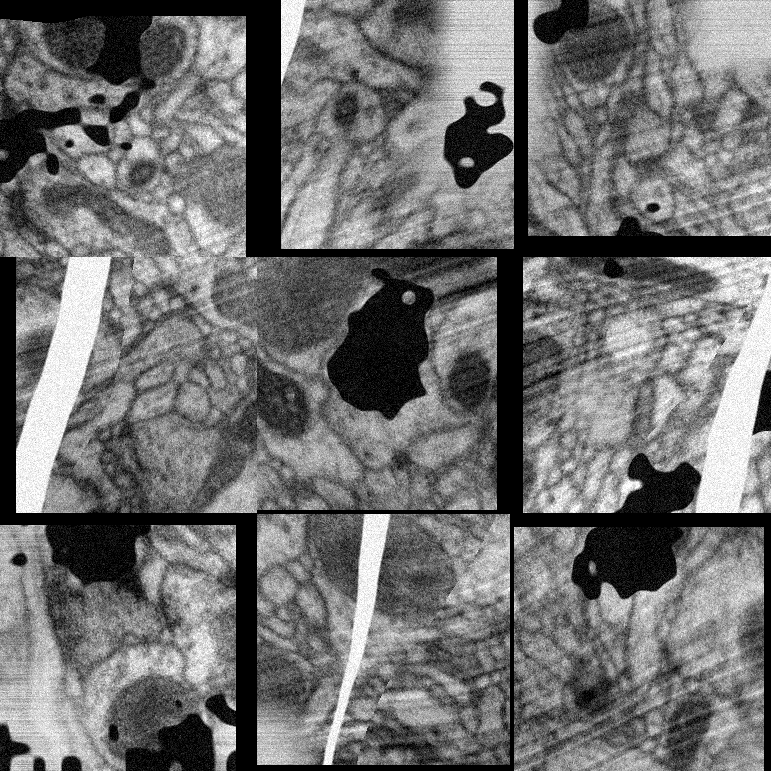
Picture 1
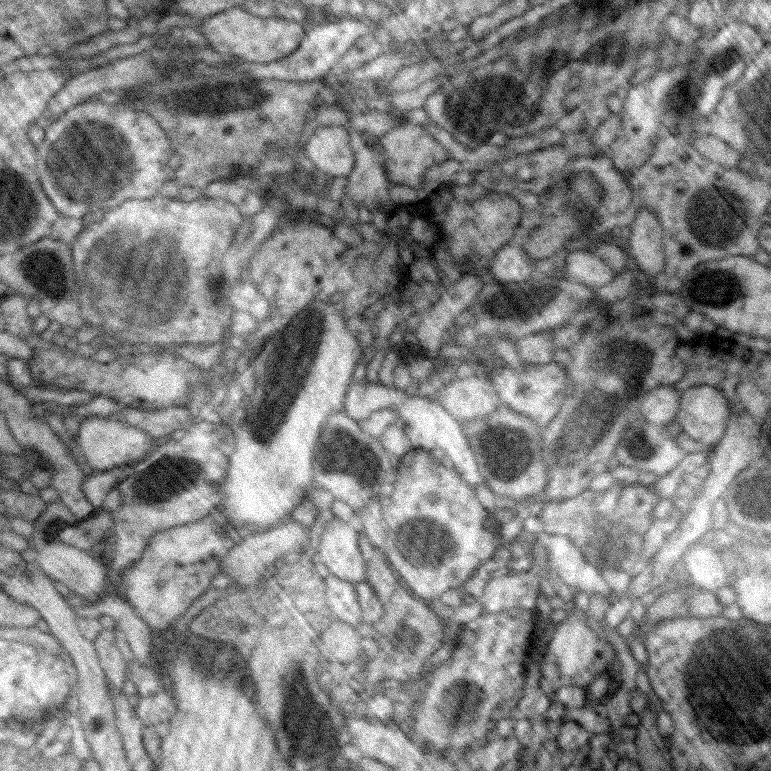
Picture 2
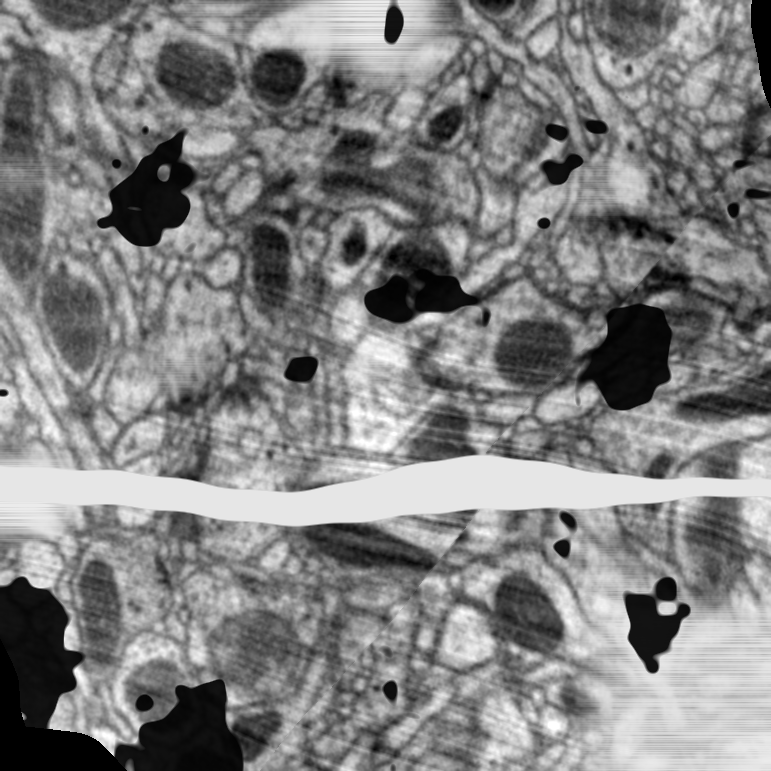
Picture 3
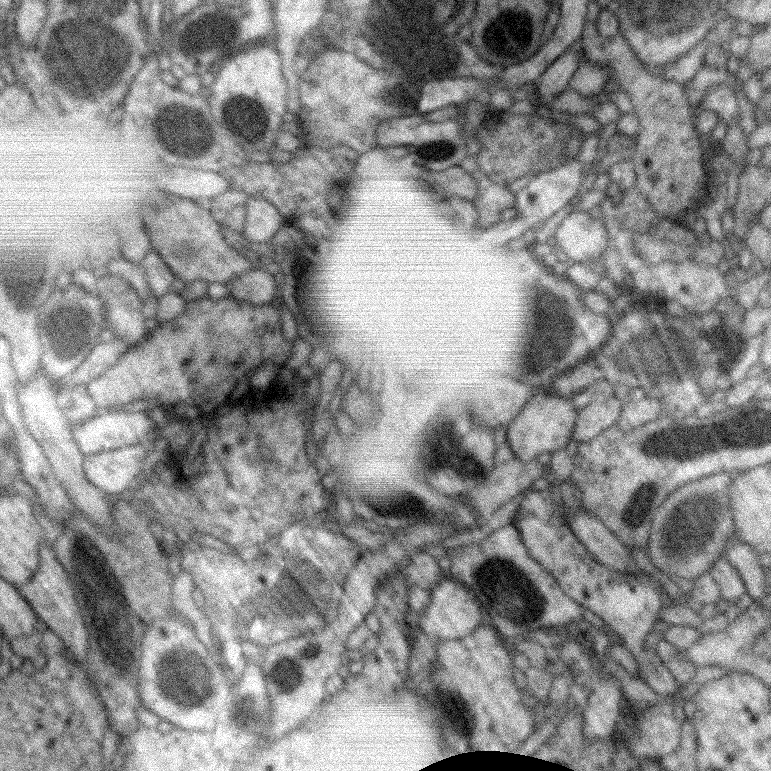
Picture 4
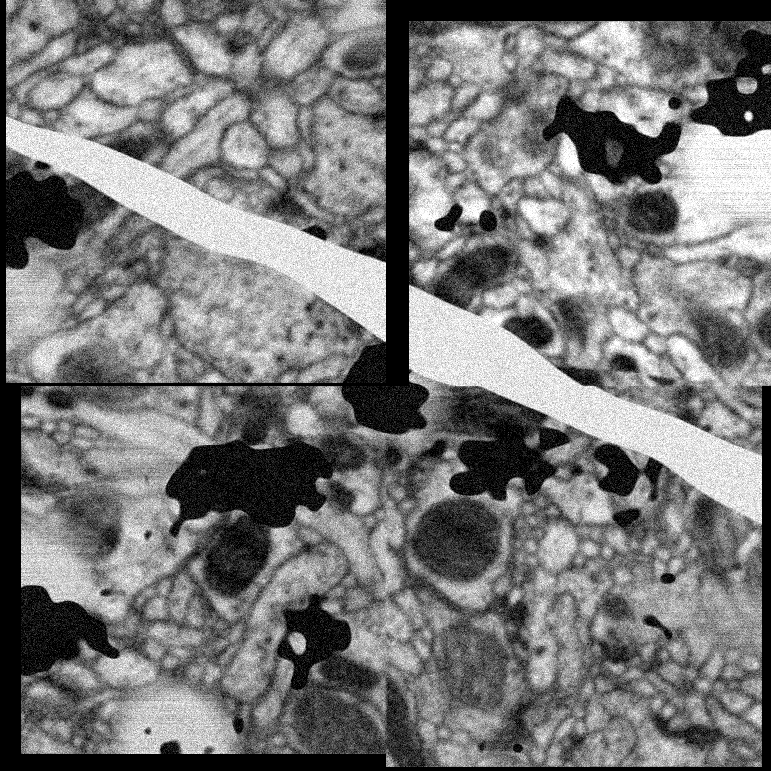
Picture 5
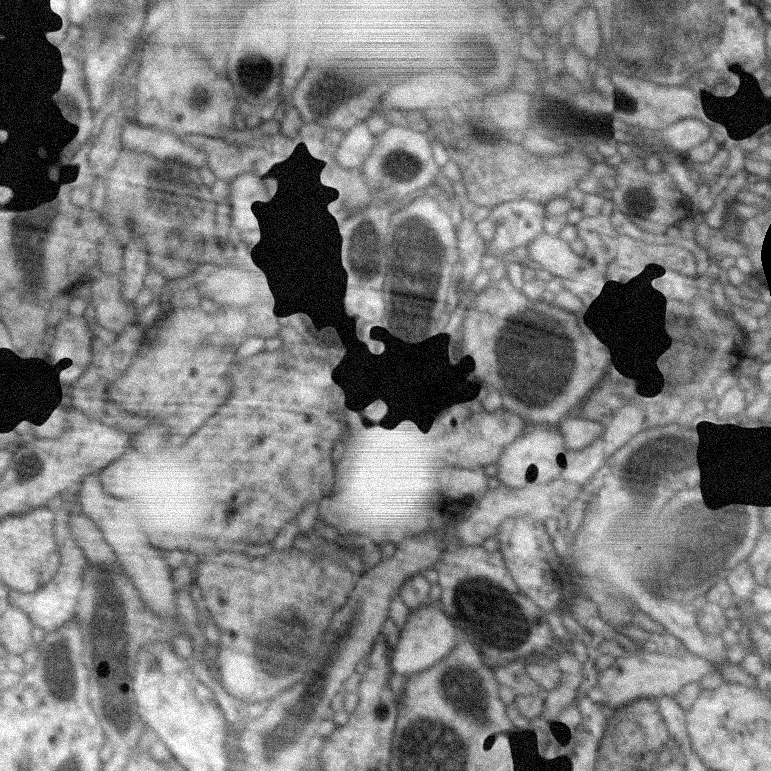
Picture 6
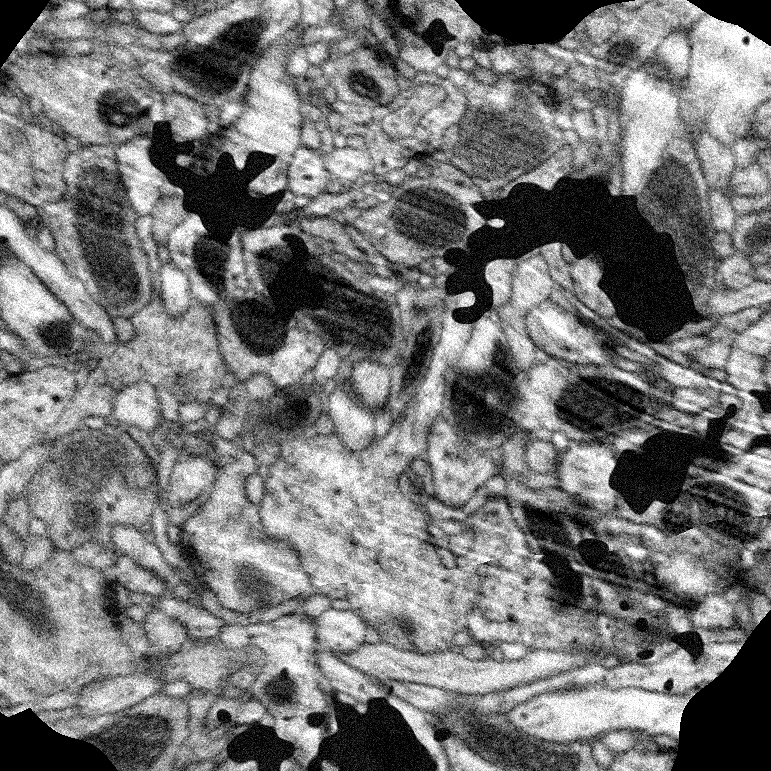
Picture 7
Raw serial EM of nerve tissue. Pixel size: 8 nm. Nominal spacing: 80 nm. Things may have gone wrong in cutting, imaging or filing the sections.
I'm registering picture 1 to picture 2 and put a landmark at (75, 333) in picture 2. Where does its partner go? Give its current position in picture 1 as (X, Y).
(573, 427)

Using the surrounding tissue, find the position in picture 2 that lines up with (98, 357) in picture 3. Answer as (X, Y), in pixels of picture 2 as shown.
(448, 127)

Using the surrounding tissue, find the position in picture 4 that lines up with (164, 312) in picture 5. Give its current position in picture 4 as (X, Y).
(219, 552)

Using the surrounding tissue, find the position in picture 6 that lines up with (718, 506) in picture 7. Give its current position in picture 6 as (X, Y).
(444, 760)

